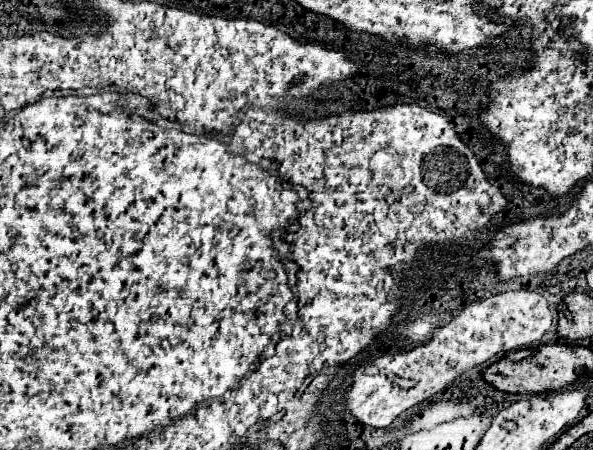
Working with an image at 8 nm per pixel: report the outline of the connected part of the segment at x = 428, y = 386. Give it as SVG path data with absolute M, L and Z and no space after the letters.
M516 290L496 294L488 300L466 306L448 326L434 332L434 338L410 352L386 354L364 362L354 372L354 384L346 390L346 406L362 424L386 428L394 418L414 404L432 398L466 370L476 368L500 352L536 344L550 328L552 312L548 300L538 292Z

